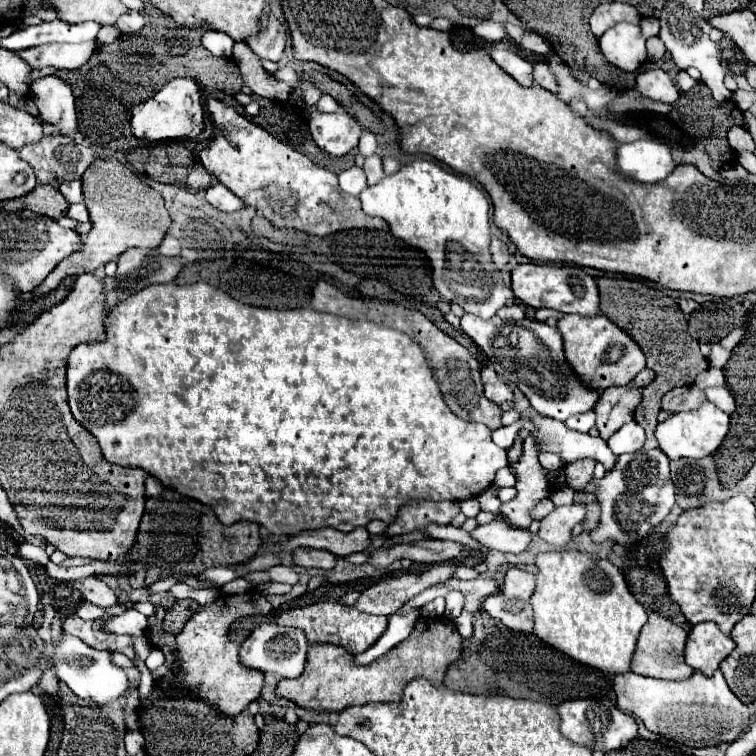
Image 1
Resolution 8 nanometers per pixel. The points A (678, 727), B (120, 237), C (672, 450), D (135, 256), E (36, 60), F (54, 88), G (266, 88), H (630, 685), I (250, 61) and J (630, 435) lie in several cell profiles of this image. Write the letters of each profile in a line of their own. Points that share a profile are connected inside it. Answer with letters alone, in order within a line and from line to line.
A H
B
C
D
E
F
G I
J

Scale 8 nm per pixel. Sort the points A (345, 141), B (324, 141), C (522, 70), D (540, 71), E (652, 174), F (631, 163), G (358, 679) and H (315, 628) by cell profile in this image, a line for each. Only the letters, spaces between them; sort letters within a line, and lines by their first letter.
A B
C
D
E F
G
H

